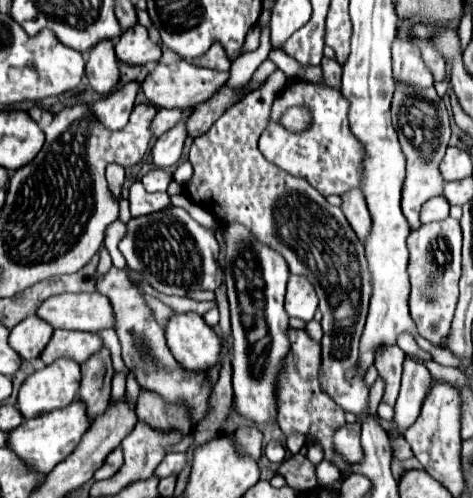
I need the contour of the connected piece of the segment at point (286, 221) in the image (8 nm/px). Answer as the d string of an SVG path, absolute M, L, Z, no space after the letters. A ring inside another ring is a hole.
M277 69L261 89L255 89L249 97L237 101L237 105L229 107L207 133L193 139L189 151L193 177L187 183L187 191L191 199L209 209L219 223L237 221L249 227L255 237L285 257L291 273L305 275L311 281L321 301L323 315L319 383L337 405L361 415L367 407L369 389L365 387L363 377L347 381L345 371L357 365L359 337L365 327L371 295L363 243L357 239L339 207L329 205L307 181L271 165L257 149L257 139L269 123L271 103L285 83L285 73Z

